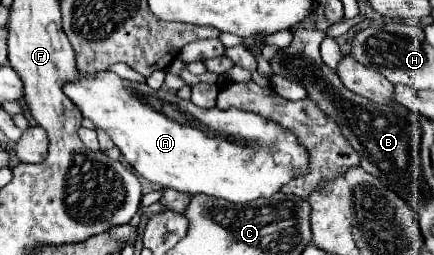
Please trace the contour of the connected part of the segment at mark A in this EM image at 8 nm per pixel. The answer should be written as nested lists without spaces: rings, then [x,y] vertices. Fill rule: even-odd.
[[[113,71],[81,73],[79,79],[63,85],[63,93],[79,107],[85,119],[93,121],[95,129],[105,131],[113,139],[115,147],[141,177],[159,183],[161,187],[177,189],[189,195],[205,193],[231,203],[247,203],[259,197],[271,197],[295,175],[307,169],[307,153],[295,135],[283,131],[277,123],[267,121],[255,113],[239,109],[221,111],[217,107],[201,109],[191,101],[179,99],[173,91],[155,91],[147,83],[121,79]]]

